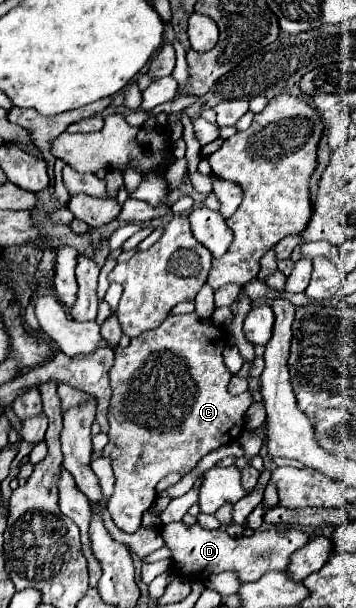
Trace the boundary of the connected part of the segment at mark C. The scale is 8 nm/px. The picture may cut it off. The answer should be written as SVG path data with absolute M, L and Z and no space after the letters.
M199 314L169 316L159 330L143 332L131 338L127 348L115 348L115 364L111 376L111 406L109 406L109 444L103 456L111 460L115 472L115 492L107 500L107 508L119 530L133 534L141 526L141 516L155 502L155 486L171 472L189 474L197 462L217 450L219 446L237 442L245 430L245 412L251 406L251 394L233 396L227 390L231 372L223 362L223 348L227 345L225 330L217 328L211 318L199 318Z

